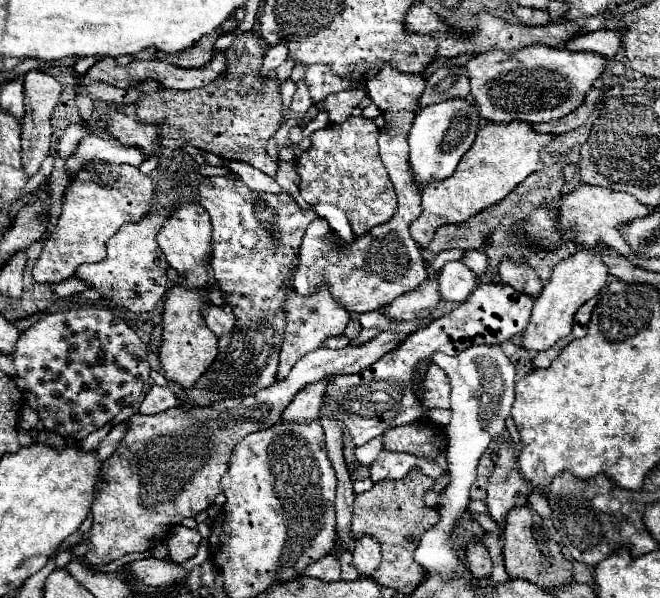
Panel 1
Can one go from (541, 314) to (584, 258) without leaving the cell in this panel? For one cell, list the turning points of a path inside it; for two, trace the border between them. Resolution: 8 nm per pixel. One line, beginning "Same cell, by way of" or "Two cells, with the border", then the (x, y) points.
Same cell, by way of (578, 278)

